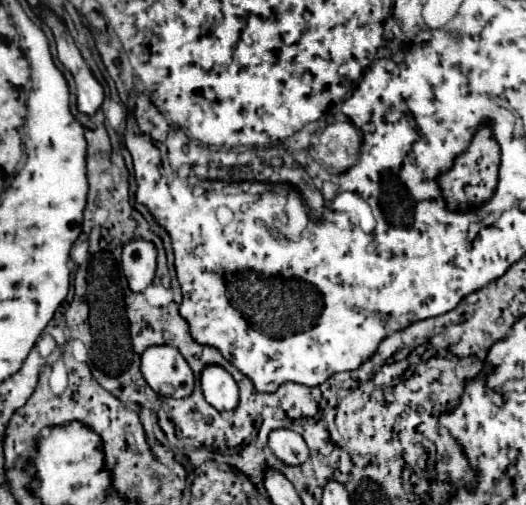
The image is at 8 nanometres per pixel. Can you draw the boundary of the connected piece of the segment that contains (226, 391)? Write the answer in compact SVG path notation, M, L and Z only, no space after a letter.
M206 366L200 382L206 402L218 412L234 412L238 408L238 384L226 370L220 366Z

